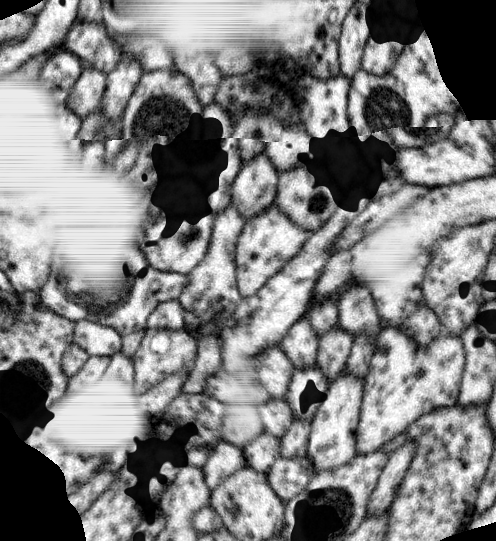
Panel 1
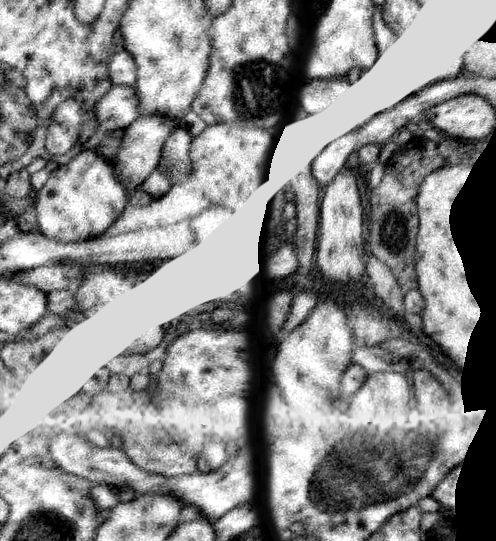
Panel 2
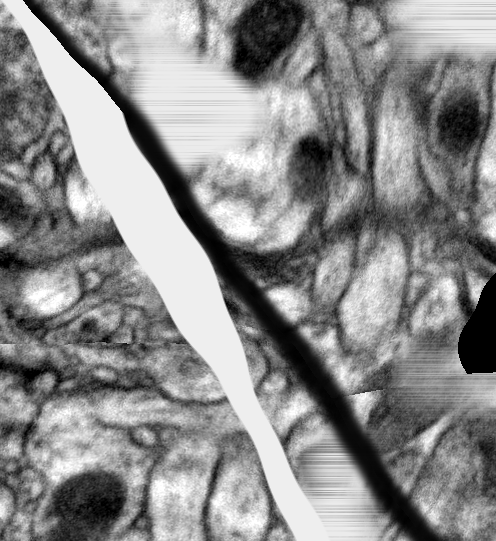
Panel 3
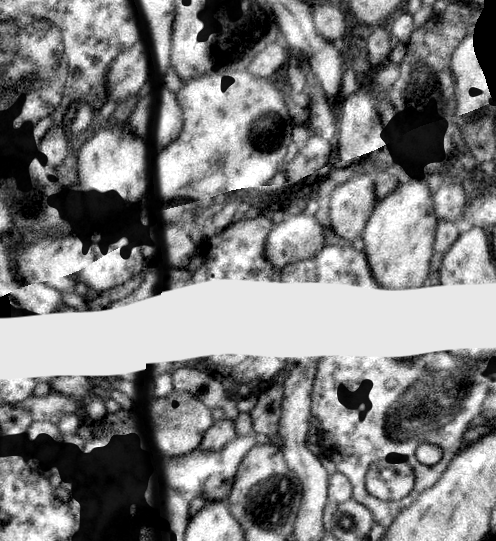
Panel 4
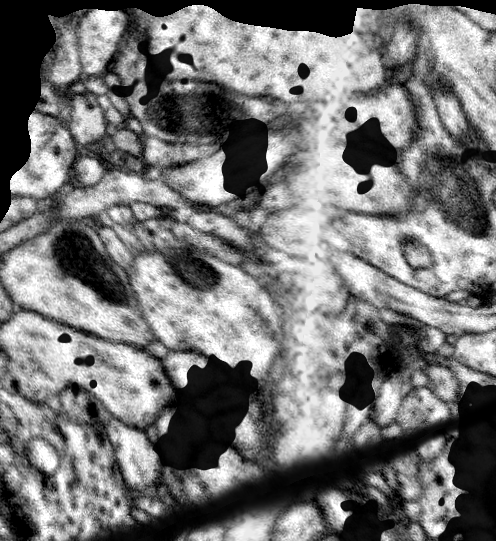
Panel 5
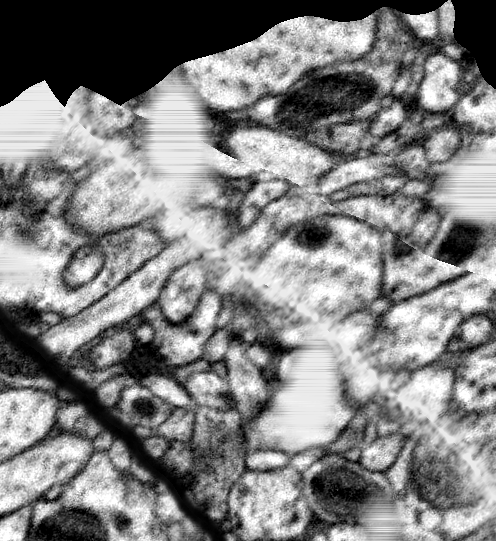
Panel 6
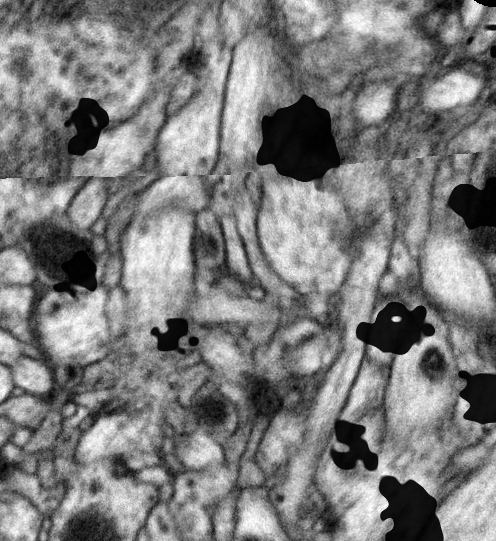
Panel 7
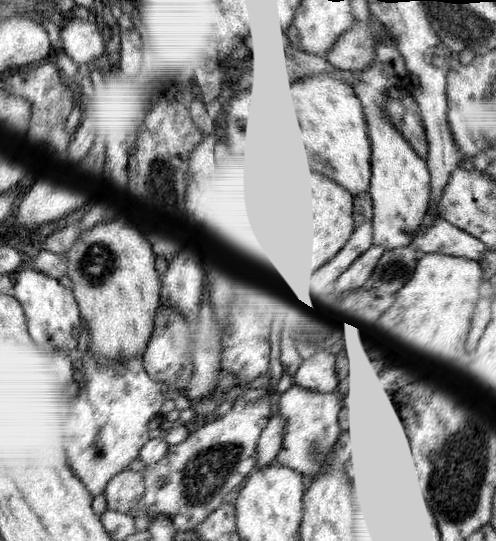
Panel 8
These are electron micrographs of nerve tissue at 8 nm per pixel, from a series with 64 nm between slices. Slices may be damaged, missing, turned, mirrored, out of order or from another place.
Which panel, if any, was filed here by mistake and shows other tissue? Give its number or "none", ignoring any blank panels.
1

